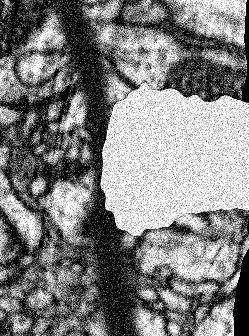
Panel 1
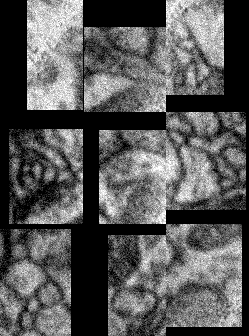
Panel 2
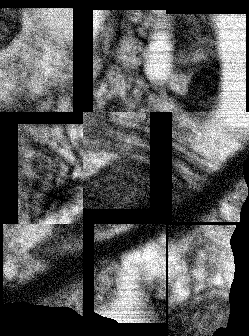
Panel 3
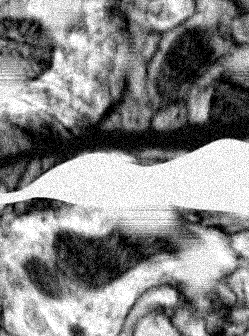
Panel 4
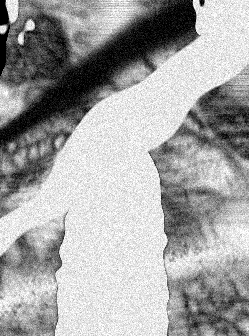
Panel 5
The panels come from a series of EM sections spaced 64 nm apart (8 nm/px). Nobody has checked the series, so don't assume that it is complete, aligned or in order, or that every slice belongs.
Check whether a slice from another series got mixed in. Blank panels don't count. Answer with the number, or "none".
none

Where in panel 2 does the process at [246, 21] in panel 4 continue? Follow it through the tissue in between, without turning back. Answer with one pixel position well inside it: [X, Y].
[136, 136]

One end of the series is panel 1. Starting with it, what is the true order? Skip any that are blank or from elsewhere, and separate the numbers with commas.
1, 5, 2, 3, 4

